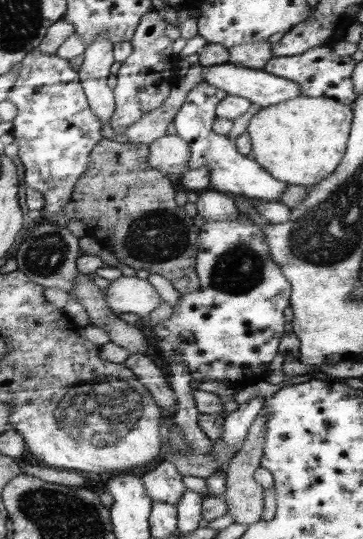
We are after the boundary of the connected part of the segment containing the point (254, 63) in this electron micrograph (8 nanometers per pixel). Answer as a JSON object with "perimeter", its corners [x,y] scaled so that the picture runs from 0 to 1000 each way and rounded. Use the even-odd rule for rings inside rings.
{"perimeter":[[[736,72],[722,76],[691,76],[667,83],[645,85],[631,91],[639,119],[664,121],[697,128],[725,130],[738,121],[752,102],[752,82]]]}

